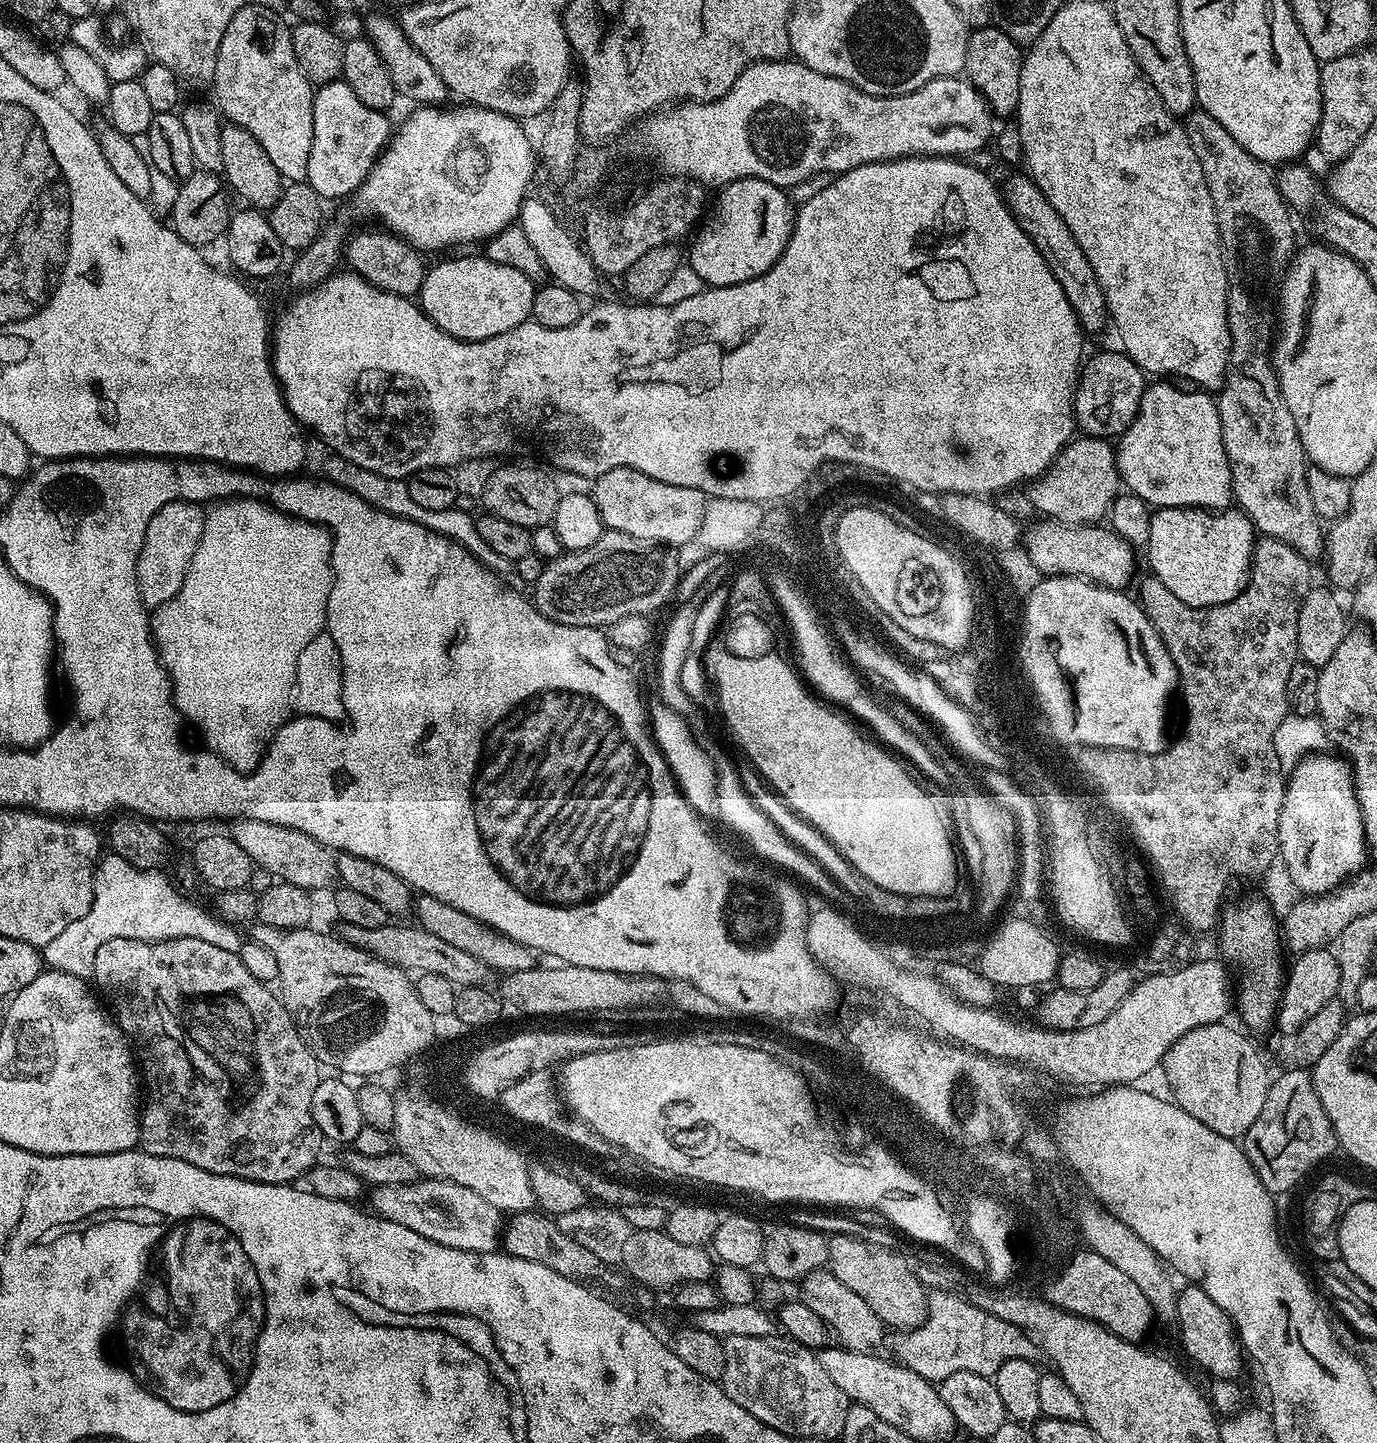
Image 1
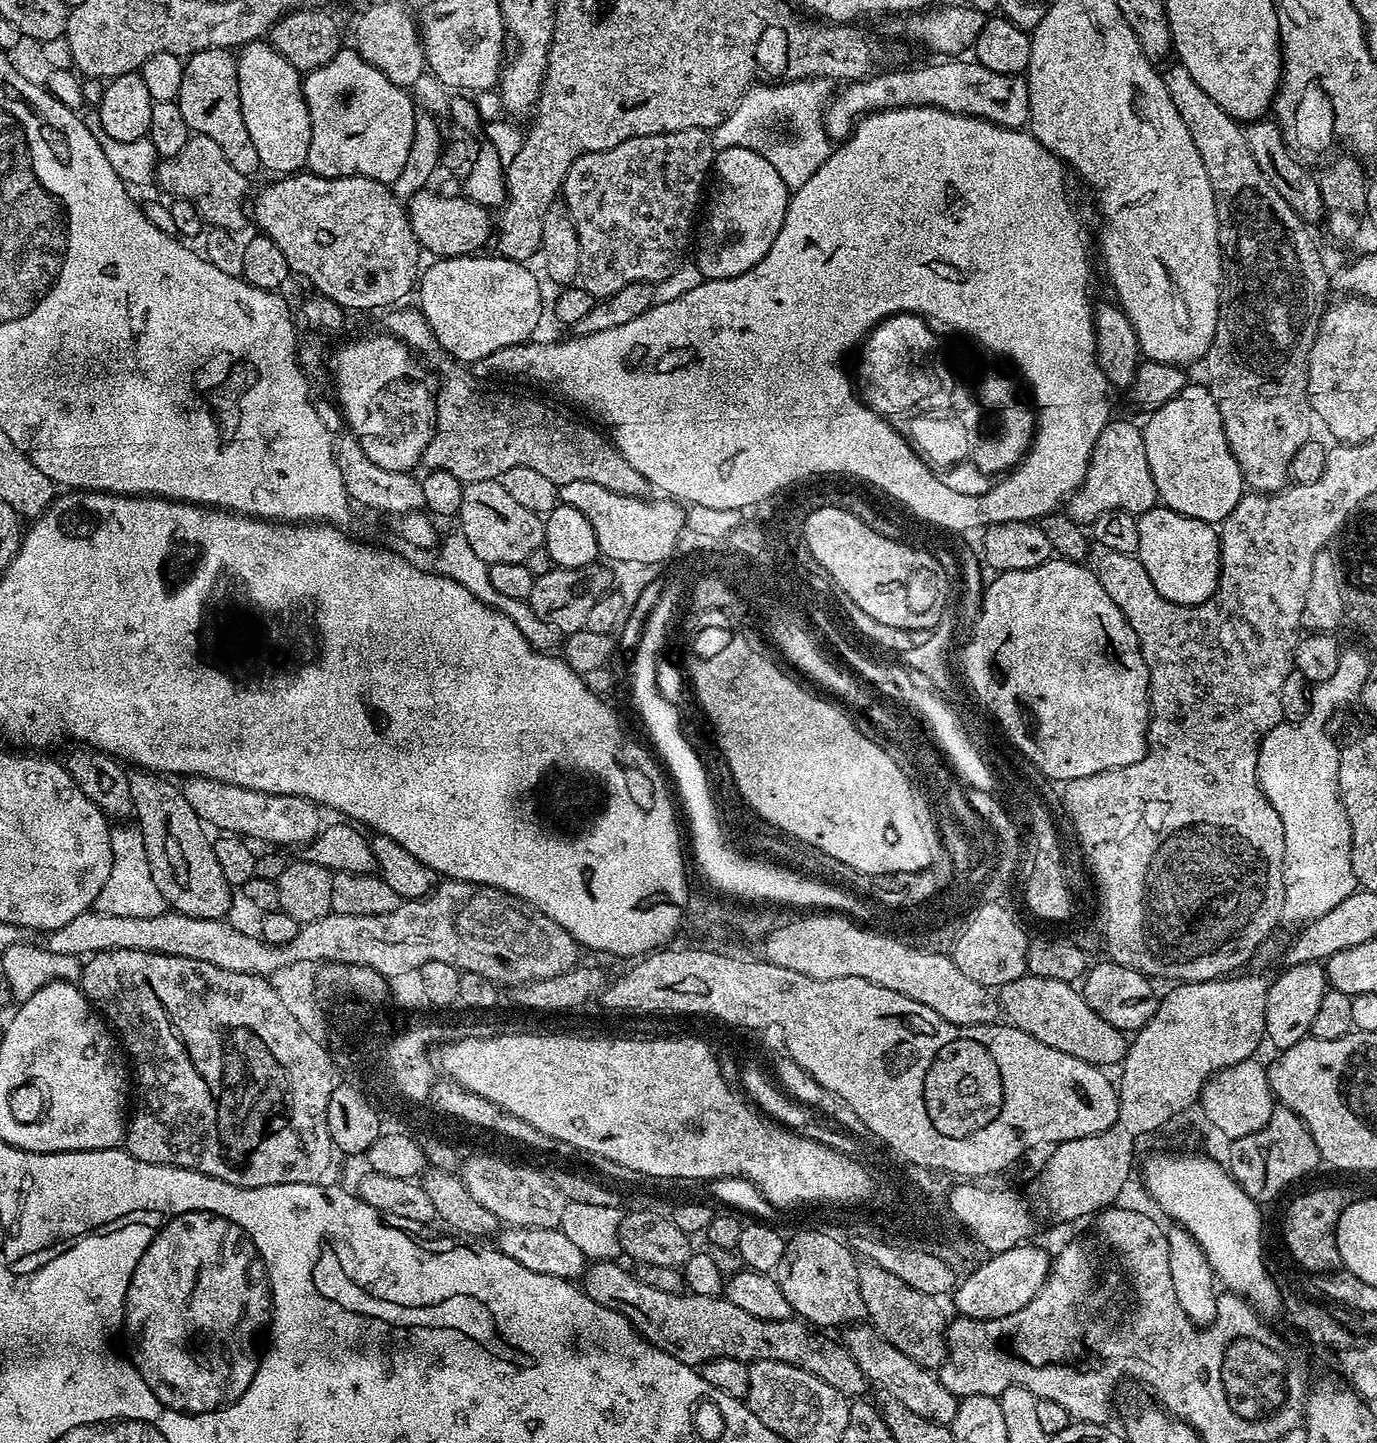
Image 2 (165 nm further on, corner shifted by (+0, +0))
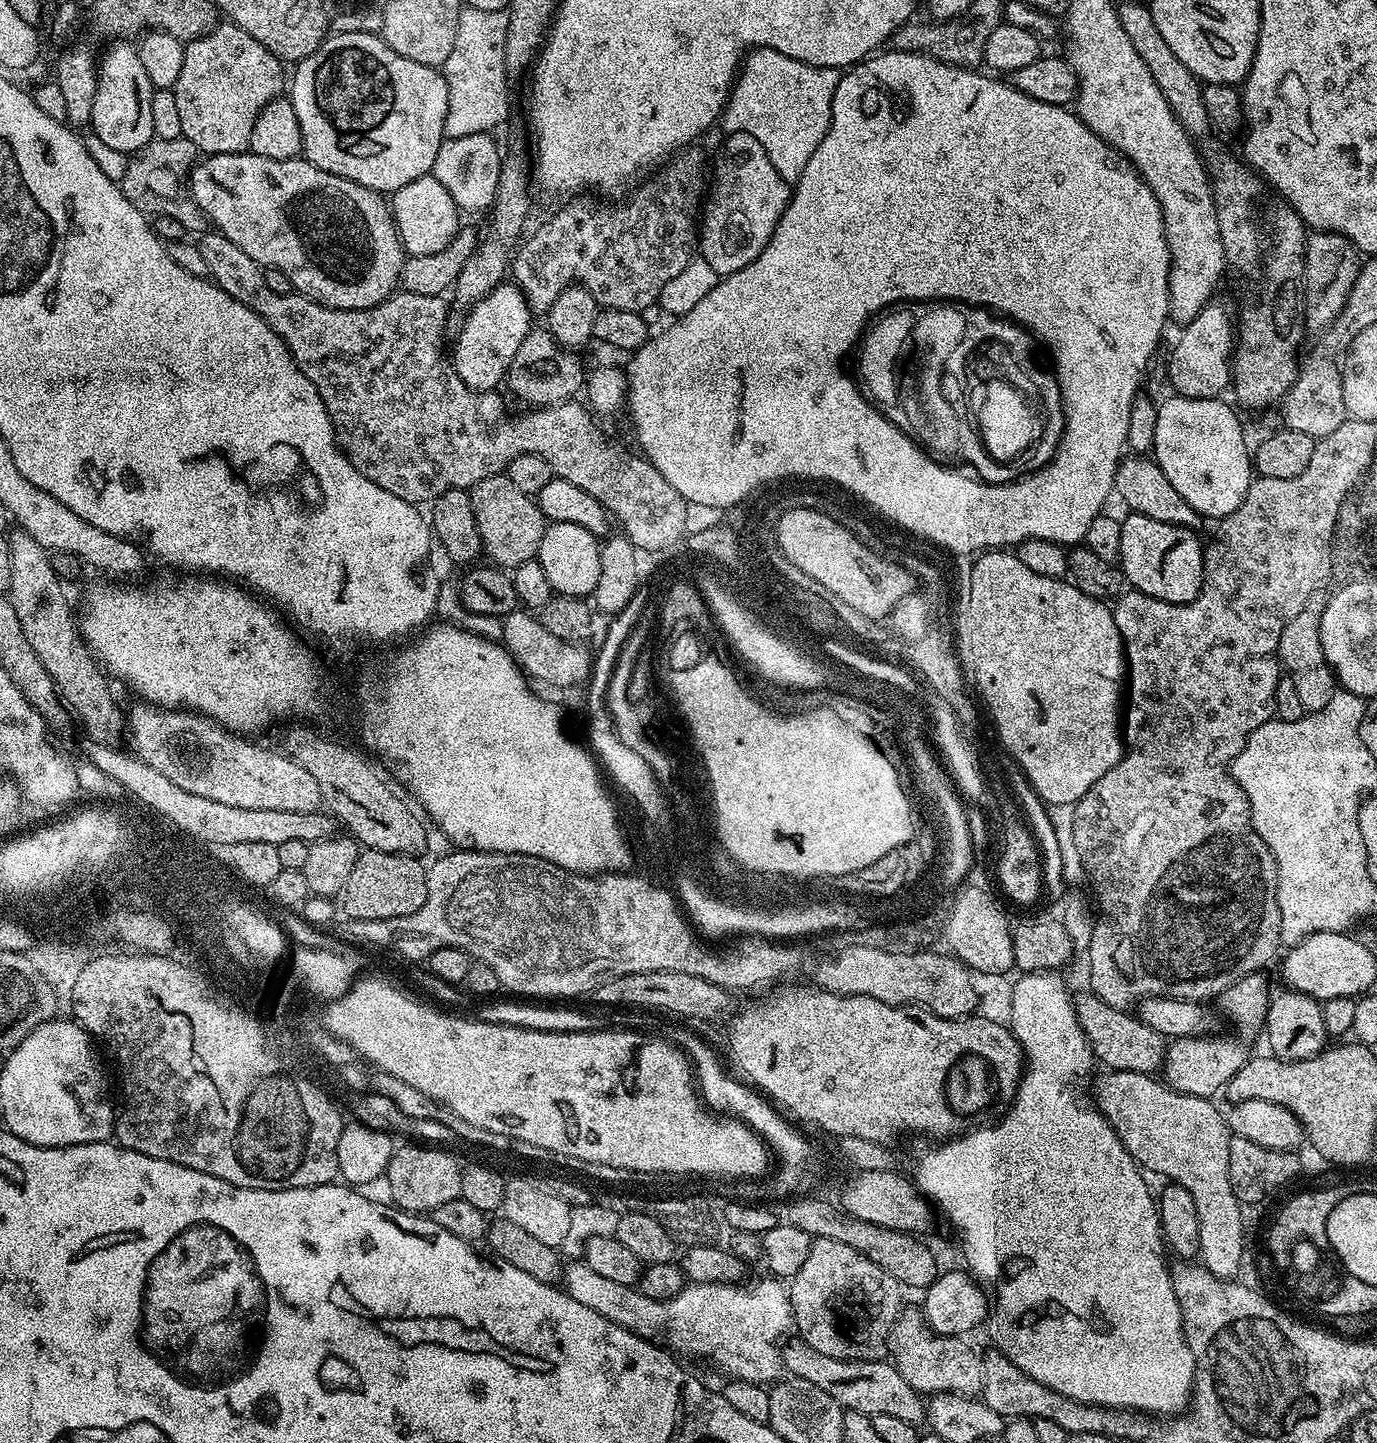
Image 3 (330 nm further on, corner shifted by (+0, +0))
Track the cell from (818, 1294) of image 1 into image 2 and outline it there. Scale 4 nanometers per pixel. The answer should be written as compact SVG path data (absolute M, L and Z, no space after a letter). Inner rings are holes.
M871 1323L850 1324L843 1329L843 1332L842 1343L850 1350L854 1362L858 1362L858 1370L862 1370L869 1385L898 1398L898 1402L904 1403L906 1410L914 1410L918 1418L951 1425L958 1397L950 1394L946 1386L942 1386L940 1377L935 1371L922 1368L918 1362L906 1358L906 1354L902 1354L902 1350L898 1350L898 1346L894 1346L894 1342L887 1340Z

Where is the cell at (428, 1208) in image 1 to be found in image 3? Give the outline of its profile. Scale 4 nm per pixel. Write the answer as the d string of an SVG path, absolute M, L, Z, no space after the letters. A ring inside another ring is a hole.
M582 1262L572 1263L576 1264L563 1265L562 1287L570 1294L570 1298L575 1298L578 1302L582 1302L582 1306L594 1310L594 1314L602 1314L602 1318L643 1336L646 1340L663 1342L673 1353L681 1357L693 1356L696 1360L709 1360L718 1371L725 1372L725 1377L733 1380L771 1386L781 1379L781 1344L785 1339L784 1332L793 1331L794 1317L789 1289L785 1285L783 1288L780 1285L783 1283L779 1279L756 1280L749 1288L743 1288L745 1285L740 1282L735 1284L689 1283L681 1292L674 1294L674 1298L655 1300L646 1298L646 1294L642 1294L639 1287L618 1286L618 1282L609 1282L595 1270L590 1270L590 1266Z

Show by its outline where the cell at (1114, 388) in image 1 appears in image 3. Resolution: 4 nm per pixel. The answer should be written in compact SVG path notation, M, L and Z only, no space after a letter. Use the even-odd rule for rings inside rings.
M1209 302L1193 320L1183 325L1184 333L1180 341L1172 348L1172 357L1168 360L1168 380L1172 383L1171 391L1186 398L1206 398L1214 400L1223 397L1230 388L1232 378L1232 358L1234 355L1234 320L1228 317L1228 312L1217 302Z

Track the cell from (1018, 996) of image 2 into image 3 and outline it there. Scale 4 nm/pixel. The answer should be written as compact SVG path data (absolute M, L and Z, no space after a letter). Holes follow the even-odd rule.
M1095 994L1075 997L1078 1022L1086 1034L1088 1044L1092 1047L1093 1057L1100 1060L1108 1070L1121 1072L1147 1072L1156 1074L1164 1068L1164 1055L1168 1053L1169 1041L1158 1030L1150 1030L1146 1022L1142 1022L1139 1015L1123 1008L1106 1006Z

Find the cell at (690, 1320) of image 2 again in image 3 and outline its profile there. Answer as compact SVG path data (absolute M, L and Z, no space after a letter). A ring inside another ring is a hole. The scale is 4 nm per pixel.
M796 1338L793 1344L785 1343L782 1348L782 1364L788 1368L793 1377L806 1382L814 1382L821 1390L826 1390L834 1402L849 1411L863 1416L877 1416L878 1414L894 1414L894 1418L902 1418L902 1422L913 1426L920 1426L926 1420L926 1400L919 1392L915 1392L898 1374L895 1364L884 1360L843 1360L832 1358L830 1354L820 1354L803 1339Z

